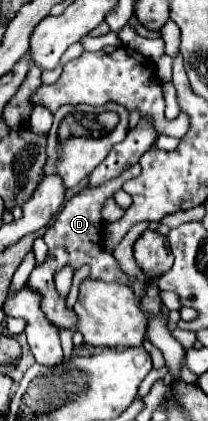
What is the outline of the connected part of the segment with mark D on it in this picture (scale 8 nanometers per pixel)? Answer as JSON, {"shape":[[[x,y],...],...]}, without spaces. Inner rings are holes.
{"shape":[[[137,163],[128,168],[122,175],[114,179],[110,179],[108,183],[104,183],[102,187],[96,187],[96,189],[86,189],[82,193],[78,193],[76,197],[72,197],[64,209],[58,213],[58,219],[52,223],[52,227],[46,229],[44,233],[44,241],[48,245],[48,257],[46,257],[46,263],[42,267],[36,267],[28,281],[26,281],[26,287],[36,291],[40,297],[42,297],[42,313],[46,315],[46,319],[56,325],[58,329],[74,329],[78,325],[78,315],[74,313],[74,309],[66,307],[66,299],[60,297],[60,293],[56,293],[56,285],[54,285],[54,275],[70,265],[74,271],[80,269],[82,265],[88,265],[90,267],[90,275],[88,279],[102,279],[106,283],[120,283],[120,285],[128,285],[132,287],[136,277],[130,277],[126,275],[122,269],[120,269],[120,263],[110,255],[110,253],[104,253],[104,241],[102,241],[102,207],[104,207],[104,201],[108,197],[112,197],[114,193],[122,188],[124,182],[137,177],[141,173],[141,166]]]}

